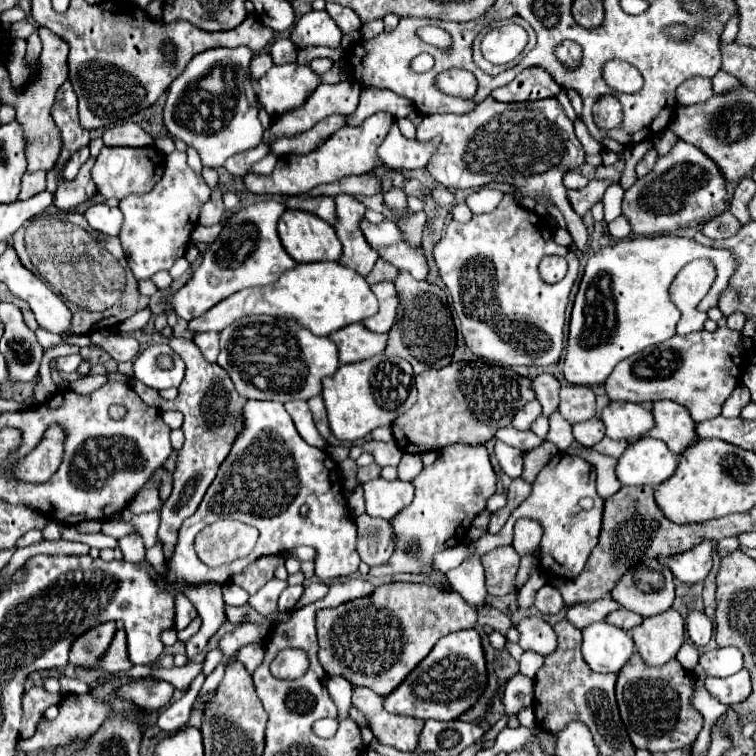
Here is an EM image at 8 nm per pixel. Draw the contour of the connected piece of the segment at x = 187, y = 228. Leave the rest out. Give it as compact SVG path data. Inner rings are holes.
M174 151L165 160L163 177L150 193L128 195L120 201L120 209L124 213L120 241L130 269L138 281L150 279L162 269L170 269L174 259L184 255L190 243L194 221L198 221L200 207L210 199L210 187L204 183L202 175L196 175L188 167L186 153Z

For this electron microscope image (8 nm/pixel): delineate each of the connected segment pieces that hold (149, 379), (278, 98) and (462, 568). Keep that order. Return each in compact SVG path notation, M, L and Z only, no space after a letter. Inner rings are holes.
M152 345L134 359L134 377L156 391L178 387L184 379L184 361L170 349L170 345ZM160 355L170 355L174 365L170 369L162 369L158 365Z
M274 65L262 81L258 81L258 101L264 111L274 117L288 109L302 107L320 83L320 77L316 77L308 65Z
M478 555L468 557L462 561L456 569L452 569L448 575L448 581L452 589L468 601L476 611L486 605L486 587L484 587L484 569Z

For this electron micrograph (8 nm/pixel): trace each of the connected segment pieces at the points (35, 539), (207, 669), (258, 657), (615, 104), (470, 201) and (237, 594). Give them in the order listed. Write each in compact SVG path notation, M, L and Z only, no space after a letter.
M32 529L26 533L26 536L21 537L15 546L17 548L26 547L34 543L38 543L42 541L42 539L42 531L38 529Z
M212 649L204 659L204 675L210 675L220 665L222 657L224 657L224 653L220 649Z
M262 645L262 649L260 647L244 647L244 649L240 649L238 661L242 661L246 665L246 669L250 673L254 673L256 665L264 661L264 645Z
M606 95L594 105L594 121L600 129L615 128L622 118L622 106L614 95Z
M480 189L476 193L472 193L468 199L466 199L466 205L472 209L472 213L488 213L492 211L502 199L502 193L496 191L496 189Z
M234 583L224 585L224 603L226 605L244 605L244 603L248 603L248 597L250 595L242 587L238 587Z

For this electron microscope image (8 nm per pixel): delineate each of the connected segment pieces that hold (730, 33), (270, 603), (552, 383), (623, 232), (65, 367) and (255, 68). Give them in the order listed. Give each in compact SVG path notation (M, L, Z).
M737 12L728 21L728 23L726 23L726 27L724 27L724 35L722 35L722 37L724 37L724 39L722 39L724 43L726 43L726 41L732 41L732 39L736 37L738 33L738 25L739 25L739 12Z
M270 579L256 595L252 595L252 607L262 613L262 615L270 615L278 611L278 597L280 593L288 587L286 581L280 579Z
M542 373L532 381L532 387L538 393L538 401L544 409L544 415L550 417L558 409L558 393L560 393L558 379L550 373Z
M620 215L616 221L612 221L608 225L608 229L610 229L610 235L616 237L616 239L628 239L628 237L634 235L632 229L630 229L630 221L626 221L624 215Z
M68 355L68 357L60 357L58 359L58 371L60 373L74 373L78 369L78 365L82 363L82 355Z
M262 53L260 55L256 55L254 59L252 59L252 63L250 63L250 69L252 69L252 77L254 77L254 81L258 81L270 67L272 67L274 63L272 63L272 59L262 59Z

